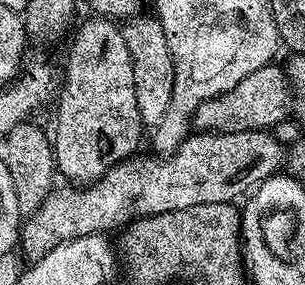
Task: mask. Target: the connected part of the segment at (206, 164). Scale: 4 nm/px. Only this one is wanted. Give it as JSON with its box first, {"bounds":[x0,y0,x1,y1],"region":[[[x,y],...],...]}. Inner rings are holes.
{"bounds":[18,130,286,263],"region":[[[247,130],[246,132],[226,132],[225,134],[213,134],[211,132],[192,132],[189,133],[188,137],[184,139],[183,144],[180,146],[179,150],[176,150],[174,153],[167,155],[167,156],[151,156],[152,158],[140,158],[141,156],[133,156],[127,159],[125,162],[120,162],[118,165],[116,165],[114,168],[110,170],[110,172],[106,172],[106,176],[102,176],[100,178],[100,181],[93,182],[92,185],[86,186],[81,188],[79,185],[76,184],[60,184],[64,186],[57,185],[54,189],[51,190],[51,192],[48,194],[46,200],[43,202],[42,205],[40,205],[39,209],[35,210],[32,214],[27,215],[23,219],[22,225],[20,227],[20,236],[18,239],[18,250],[21,255],[29,263],[37,262],[39,258],[42,256],[46,256],[46,252],[50,252],[50,248],[58,248],[58,244],[62,244],[66,240],[74,240],[78,236],[90,236],[91,234],[104,234],[105,232],[109,232],[108,230],[114,230],[118,226],[122,226],[122,228],[127,227],[130,223],[134,222],[135,220],[139,220],[142,218],[147,218],[149,214],[161,214],[162,212],[174,212],[175,210],[181,210],[182,208],[194,208],[194,204],[222,204],[223,202],[230,202],[235,203],[237,201],[236,197],[239,196],[239,194],[247,195],[249,191],[253,189],[257,184],[264,182],[267,180],[267,178],[271,178],[273,174],[277,173],[285,165],[286,162],[286,146],[283,146],[282,143],[279,142],[278,139],[275,138],[275,133],[266,131],[266,130]]]}

